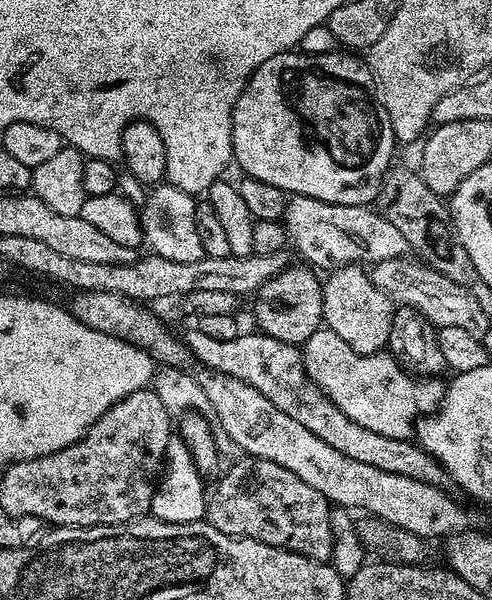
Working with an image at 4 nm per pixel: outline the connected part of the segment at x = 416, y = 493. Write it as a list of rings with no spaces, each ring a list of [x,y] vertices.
[[[203,371],[197,377],[199,386],[204,390],[211,403],[213,417],[218,418],[217,425],[227,432],[233,442],[241,448],[246,456],[258,456],[268,462],[276,462],[276,466],[284,466],[284,470],[292,470],[296,478],[303,482],[308,482],[308,486],[313,486],[315,490],[320,490],[324,498],[329,500],[331,505],[349,510],[363,508],[363,513],[371,517],[386,521],[394,528],[399,528],[405,532],[411,532],[417,536],[433,542],[434,539],[453,536],[456,532],[465,532],[471,527],[470,516],[437,484],[425,484],[416,478],[406,478],[404,474],[390,474],[384,470],[376,470],[376,466],[364,466],[364,462],[356,462],[356,458],[348,458],[348,454],[340,454],[328,442],[316,438],[312,430],[300,426],[296,418],[288,418],[284,410],[276,410],[260,390],[248,386],[248,382],[240,382],[240,378],[226,376],[222,372]]]

